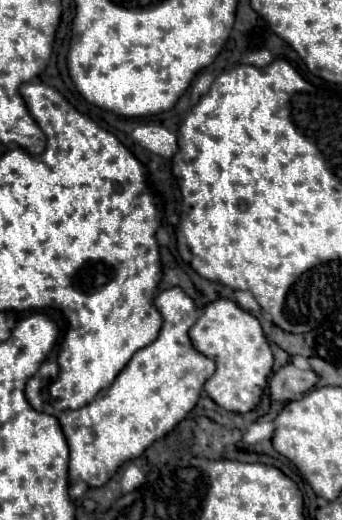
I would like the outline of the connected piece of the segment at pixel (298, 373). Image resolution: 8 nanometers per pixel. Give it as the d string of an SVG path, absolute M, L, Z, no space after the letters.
M289 362L289 364L281 366L279 372L275 372L269 380L271 400L281 400L281 402L295 400L297 394L301 396L301 394L309 392L317 382L319 382L317 372L301 370Z

